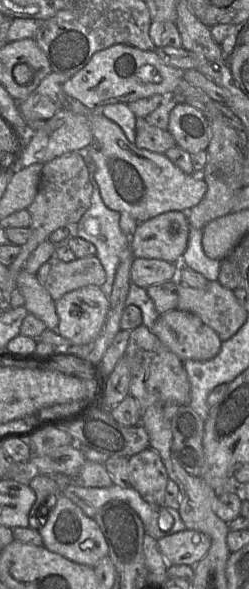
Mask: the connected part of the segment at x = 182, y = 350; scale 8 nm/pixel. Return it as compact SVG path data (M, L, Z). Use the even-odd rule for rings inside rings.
M178 308L160 314L152 332L182 361L210 360L222 345L218 334L198 316Z

